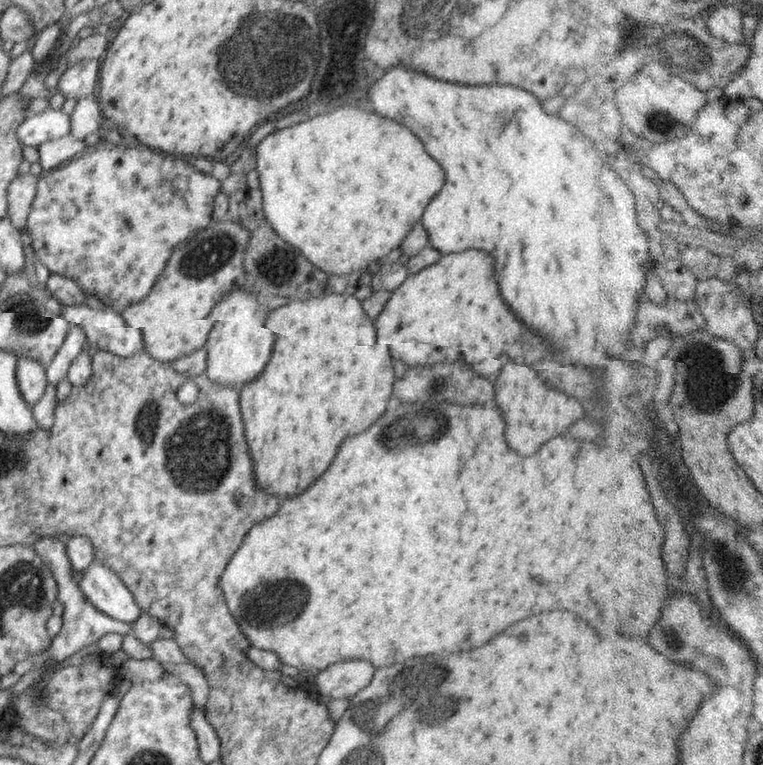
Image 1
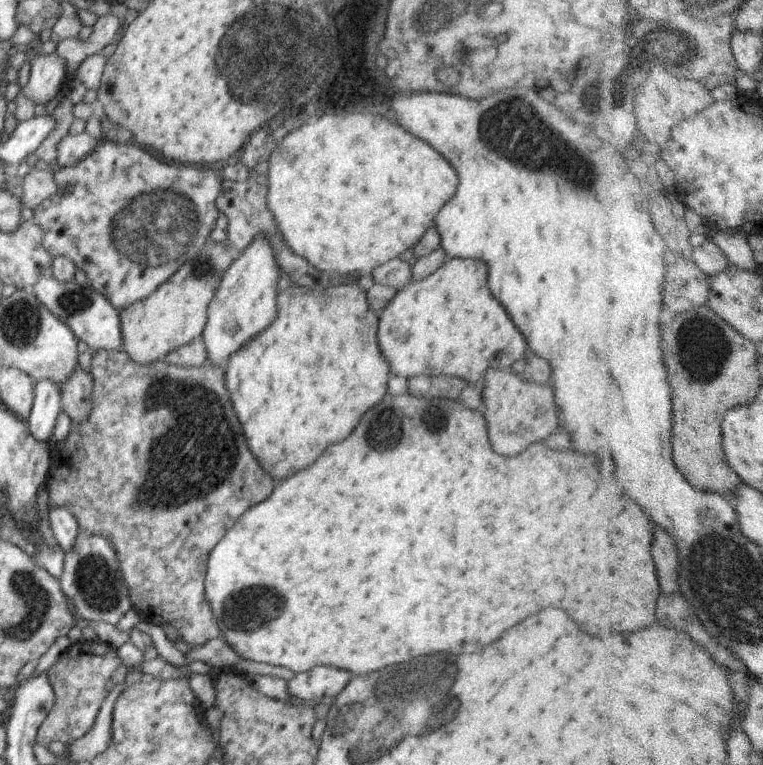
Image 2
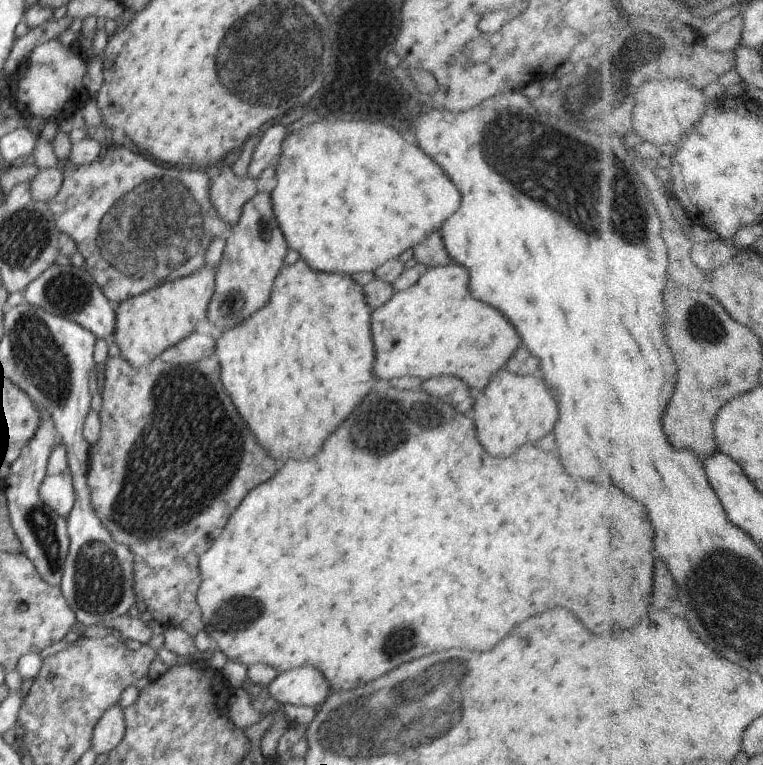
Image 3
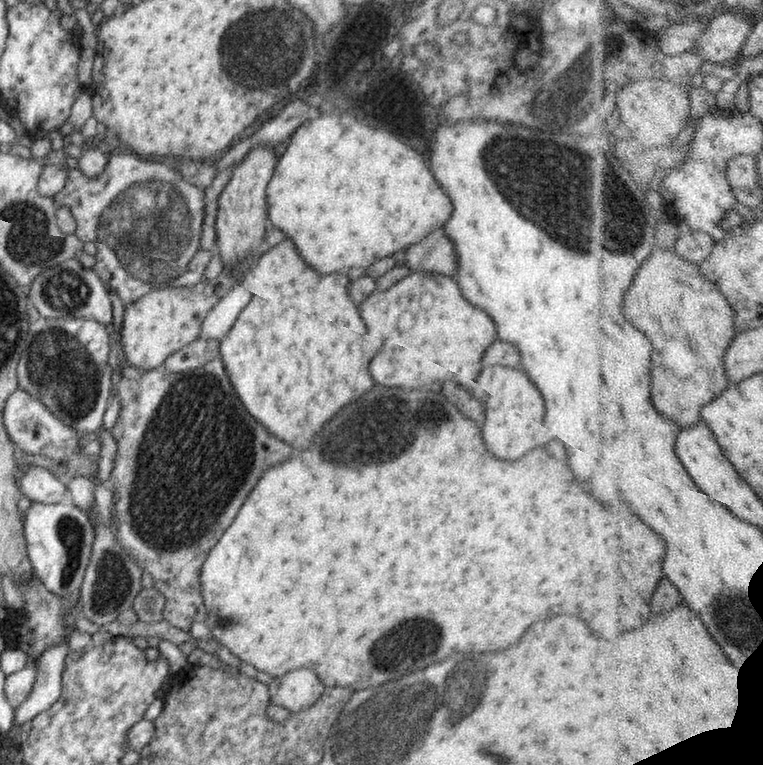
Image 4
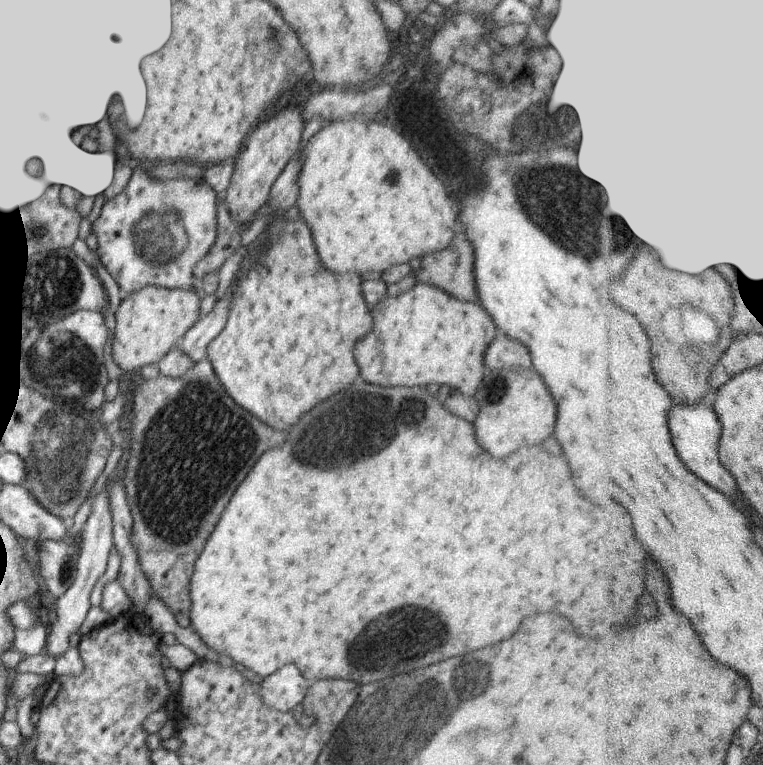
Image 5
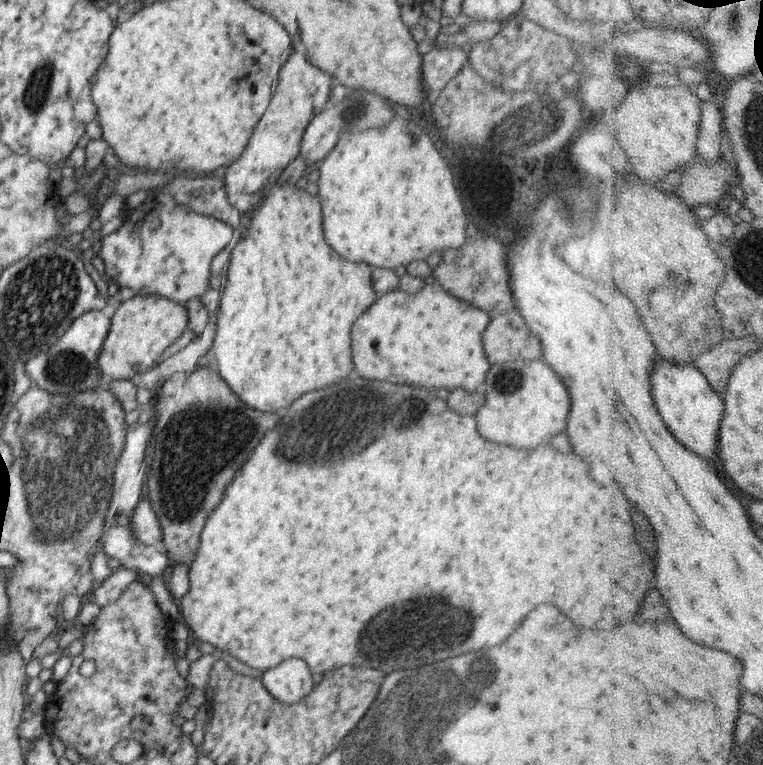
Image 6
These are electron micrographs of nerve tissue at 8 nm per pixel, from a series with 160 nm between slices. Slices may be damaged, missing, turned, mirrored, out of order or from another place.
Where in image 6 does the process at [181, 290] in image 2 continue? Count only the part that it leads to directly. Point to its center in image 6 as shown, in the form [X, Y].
[146, 327]

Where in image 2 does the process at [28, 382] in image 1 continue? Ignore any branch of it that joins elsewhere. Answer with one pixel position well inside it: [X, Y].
[15, 387]

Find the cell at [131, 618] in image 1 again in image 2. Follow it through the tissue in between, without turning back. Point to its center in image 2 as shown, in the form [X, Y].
[91, 576]

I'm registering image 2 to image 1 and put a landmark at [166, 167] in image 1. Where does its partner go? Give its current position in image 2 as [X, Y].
[172, 167]

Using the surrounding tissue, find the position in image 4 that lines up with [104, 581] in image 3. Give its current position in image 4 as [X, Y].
[113, 584]

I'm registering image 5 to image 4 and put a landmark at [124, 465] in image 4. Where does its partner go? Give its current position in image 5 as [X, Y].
[115, 462]

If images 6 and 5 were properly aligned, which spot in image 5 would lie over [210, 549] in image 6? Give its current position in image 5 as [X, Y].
[207, 557]

